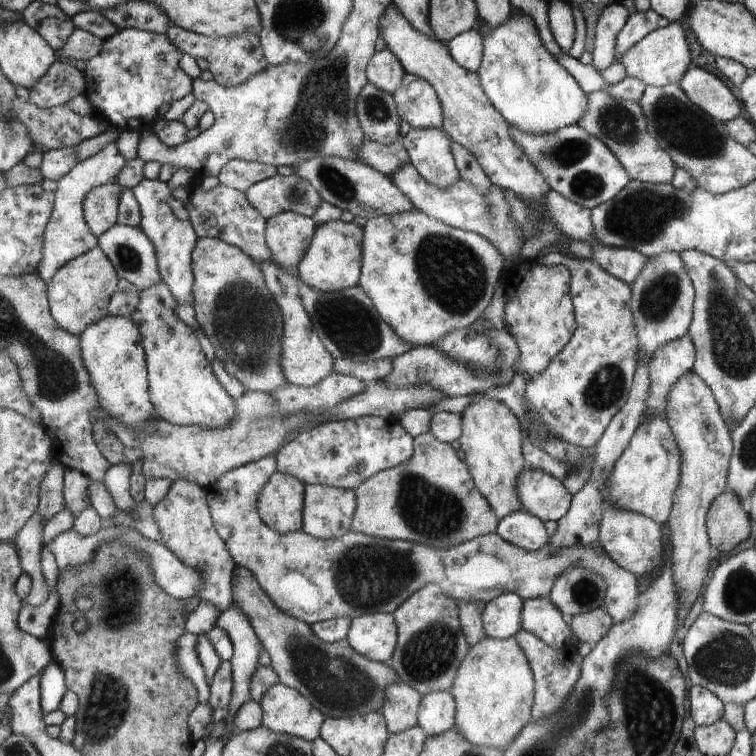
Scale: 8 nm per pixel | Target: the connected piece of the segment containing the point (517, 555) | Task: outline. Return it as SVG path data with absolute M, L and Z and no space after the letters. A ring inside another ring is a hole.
M272 455L234 468L206 488L207 498L216 531L225 541L237 566L247 567L280 609L302 619L305 624L312 625L337 617L354 619L366 614L394 613L410 596L431 583L442 586L457 601L486 603L503 593L518 594L523 601L537 597L547 598L553 581L570 567L581 567L599 575L606 582L607 599L603 609L611 617L613 624L629 620L638 609L640 592L637 591L636 576L619 568L597 542L583 546L554 547L547 541L537 550L526 551L505 542L495 533L489 533L465 541L462 545L439 550L411 541L382 539L352 530L342 537L327 540L311 536L303 529L281 534L263 522L257 508L261 491L271 475L277 471L277 458Z

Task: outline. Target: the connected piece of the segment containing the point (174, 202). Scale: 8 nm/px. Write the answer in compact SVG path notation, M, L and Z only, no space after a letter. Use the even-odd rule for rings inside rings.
M143 179L132 188L142 210L143 232L151 239L156 248L158 269L180 304L194 304L194 270L192 254L198 244L198 232L194 229L191 211L172 193L168 183L158 179Z

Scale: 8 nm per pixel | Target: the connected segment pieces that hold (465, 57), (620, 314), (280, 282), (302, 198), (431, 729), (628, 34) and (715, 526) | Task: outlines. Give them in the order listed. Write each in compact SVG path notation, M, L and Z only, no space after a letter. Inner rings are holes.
M478 28L469 29L458 37L455 37L450 43L452 57L468 71L476 72L482 61L482 38Z
M548 252L537 256L535 261L544 267L563 265L567 268L576 327L567 344L554 357L551 357L547 366L525 383L524 398L529 401L532 421L536 425L543 425L548 433L558 436L560 441L592 449L613 415L625 404L632 385L636 352L639 346L628 306L630 288L618 278L599 268L599 265L591 258L578 259L567 254Z
M264 263L261 266L263 274L266 275L267 286L270 287L270 291L279 303L284 318L280 364L285 378L300 387L319 384L326 376L334 372L336 358L326 349L322 338L319 338L315 332L314 322L302 301L297 279L273 263Z
M277 174L252 186L246 195L267 220L289 211L312 217L324 201L311 182L295 175Z
M433 691L422 695L418 724L426 730L428 736L451 730L456 726L456 716L456 700L449 691Z
M651 9L646 11L629 10L625 24L618 32L617 47L615 48L616 60L618 61L631 46L639 42L646 34L663 28L669 23Z
M727 490L711 501L706 512L705 524L709 544L717 551L717 557L722 556L725 552L729 552L729 550L733 550L751 532L748 515L745 514L741 505L738 503L738 498Z

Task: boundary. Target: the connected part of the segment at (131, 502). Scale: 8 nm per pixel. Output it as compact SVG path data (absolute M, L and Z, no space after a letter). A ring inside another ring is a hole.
M126 464L112 465L104 478L118 508L130 515L135 512L137 504L130 491L131 479L132 468Z

